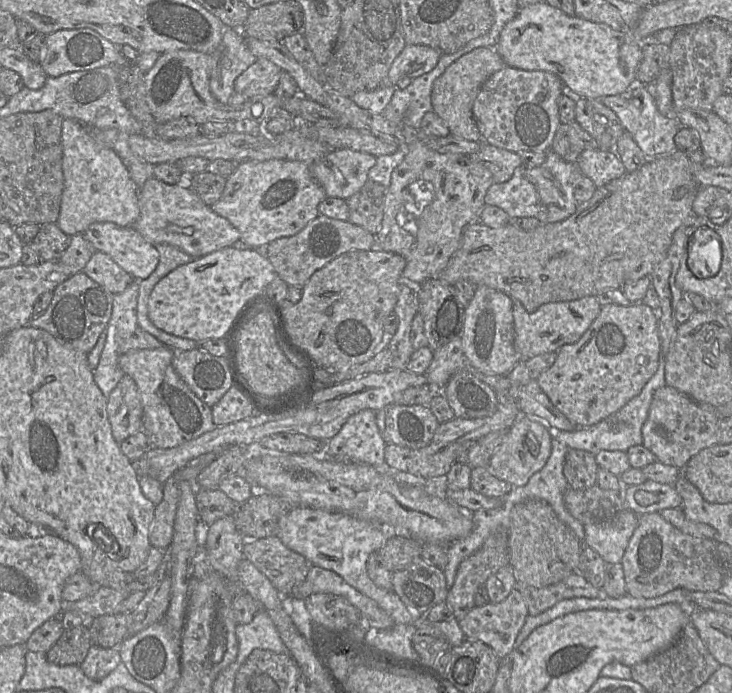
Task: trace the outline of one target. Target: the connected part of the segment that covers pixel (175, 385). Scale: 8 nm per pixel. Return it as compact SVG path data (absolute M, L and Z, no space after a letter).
M162 346L156 349L129 351L119 356L118 359L121 370L137 385L142 403L142 430L148 436L150 447L173 448L197 438L215 427L211 407L202 402L174 370L172 365L174 355L173 349Z

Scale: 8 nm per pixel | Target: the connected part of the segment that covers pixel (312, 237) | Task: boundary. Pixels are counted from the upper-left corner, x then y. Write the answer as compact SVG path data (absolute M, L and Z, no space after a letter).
M319 214L297 234L278 238L267 244L267 258L284 282L289 286L302 288L314 272L341 254L352 250L367 251L373 246L376 246L375 235L362 227Z

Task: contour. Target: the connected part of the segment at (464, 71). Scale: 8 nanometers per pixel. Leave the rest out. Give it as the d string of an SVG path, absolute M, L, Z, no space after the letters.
M479 47L449 65L433 82L432 111L446 123L450 135L470 141L483 141L473 117L473 102L485 81L504 67L504 61L494 48Z

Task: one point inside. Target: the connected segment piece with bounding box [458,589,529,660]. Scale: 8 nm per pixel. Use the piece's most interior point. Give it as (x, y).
(497, 625)

